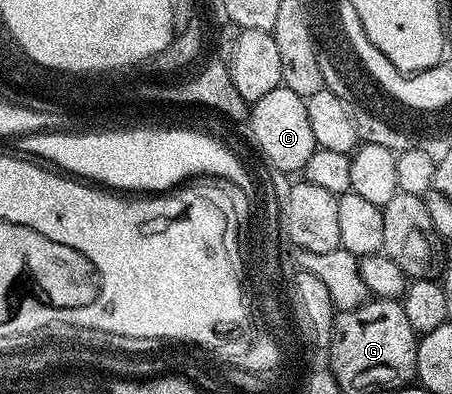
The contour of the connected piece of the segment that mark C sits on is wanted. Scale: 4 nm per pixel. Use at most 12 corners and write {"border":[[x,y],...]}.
{"border":[[282,84],[253,103],[249,126],[283,174],[317,149],[306,101]]}

